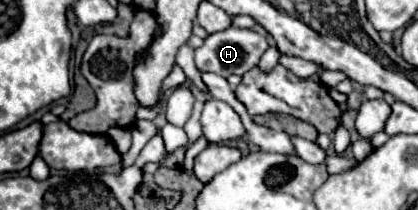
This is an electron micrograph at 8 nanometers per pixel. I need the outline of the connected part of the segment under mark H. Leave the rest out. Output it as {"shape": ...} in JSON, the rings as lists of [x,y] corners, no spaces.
{"shape":[[[235,25],[227,27],[225,31],[219,33],[211,33],[205,43],[195,49],[195,65],[201,67],[201,71],[213,71],[221,77],[229,77],[229,75],[243,75],[245,71],[253,69],[259,63],[259,57],[267,51],[267,39],[263,35],[259,35],[253,29],[239,29]]]}

